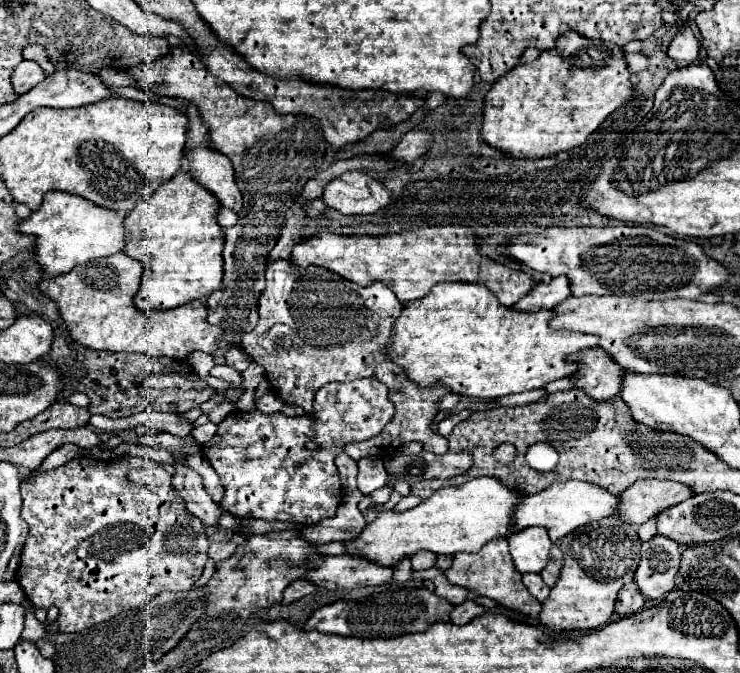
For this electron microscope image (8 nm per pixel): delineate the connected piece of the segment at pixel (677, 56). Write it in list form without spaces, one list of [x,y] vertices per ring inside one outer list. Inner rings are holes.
[[[678,29],[668,45],[668,57],[672,57],[678,67],[700,61],[698,51],[700,51],[700,45],[692,29]]]

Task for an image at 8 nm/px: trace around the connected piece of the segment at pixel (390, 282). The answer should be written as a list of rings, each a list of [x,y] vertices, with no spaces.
[[[440,225],[440,227],[418,227],[412,231],[396,233],[396,235],[382,235],[382,237],[346,237],[334,233],[318,233],[300,241],[292,251],[292,265],[308,267],[318,265],[324,267],[342,279],[368,287],[376,281],[386,283],[400,303],[408,303],[412,299],[420,299],[430,293],[434,285],[442,283],[480,283],[486,285],[498,299],[500,305],[512,307],[520,297],[528,295],[534,287],[534,281],[528,273],[514,271],[506,265],[494,263],[488,257],[478,253],[478,245],[470,227],[454,227],[454,225]]]

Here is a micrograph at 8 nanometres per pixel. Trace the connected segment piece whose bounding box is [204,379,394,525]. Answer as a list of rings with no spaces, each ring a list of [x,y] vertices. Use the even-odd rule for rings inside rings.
[[[356,379],[356,381],[350,381],[350,383],[328,383],[324,385],[318,393],[316,393],[316,399],[314,399],[314,409],[316,409],[316,417],[308,417],[308,415],[302,415],[302,417],[286,417],[282,413],[272,413],[272,415],[264,415],[260,411],[234,411],[230,413],[226,419],[220,421],[218,425],[218,433],[208,441],[204,443],[204,457],[212,463],[214,471],[218,473],[220,477],[220,483],[224,485],[224,499],[222,499],[222,509],[228,511],[228,513],[234,513],[238,517],[246,517],[246,519],[266,519],[266,521],[294,521],[294,523],[318,523],[320,519],[324,517],[332,517],[336,515],[336,509],[340,507],[342,503],[342,497],[344,497],[344,491],[342,491],[342,485],[340,485],[340,475],[338,475],[338,467],[334,465],[334,457],[338,453],[343,452],[344,447],[348,443],[364,441],[364,439],[372,439],[374,435],[378,435],[384,425],[392,419],[394,415],[394,405],[390,403],[388,399],[388,389],[384,387],[384,383],[376,381],[376,379]]]

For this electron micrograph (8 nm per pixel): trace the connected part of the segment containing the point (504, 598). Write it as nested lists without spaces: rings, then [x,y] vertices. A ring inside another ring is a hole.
[[[492,539],[488,541],[480,553],[456,553],[452,567],[446,571],[452,585],[464,587],[476,595],[484,595],[488,599],[494,599],[498,605],[506,607],[508,611],[516,611],[522,615],[538,617],[542,605],[538,599],[534,599],[528,589],[522,583],[522,575],[514,569],[514,563],[508,553],[508,541],[506,539]],[[458,567],[458,569],[456,569]],[[460,579],[460,583],[458,583]]]

